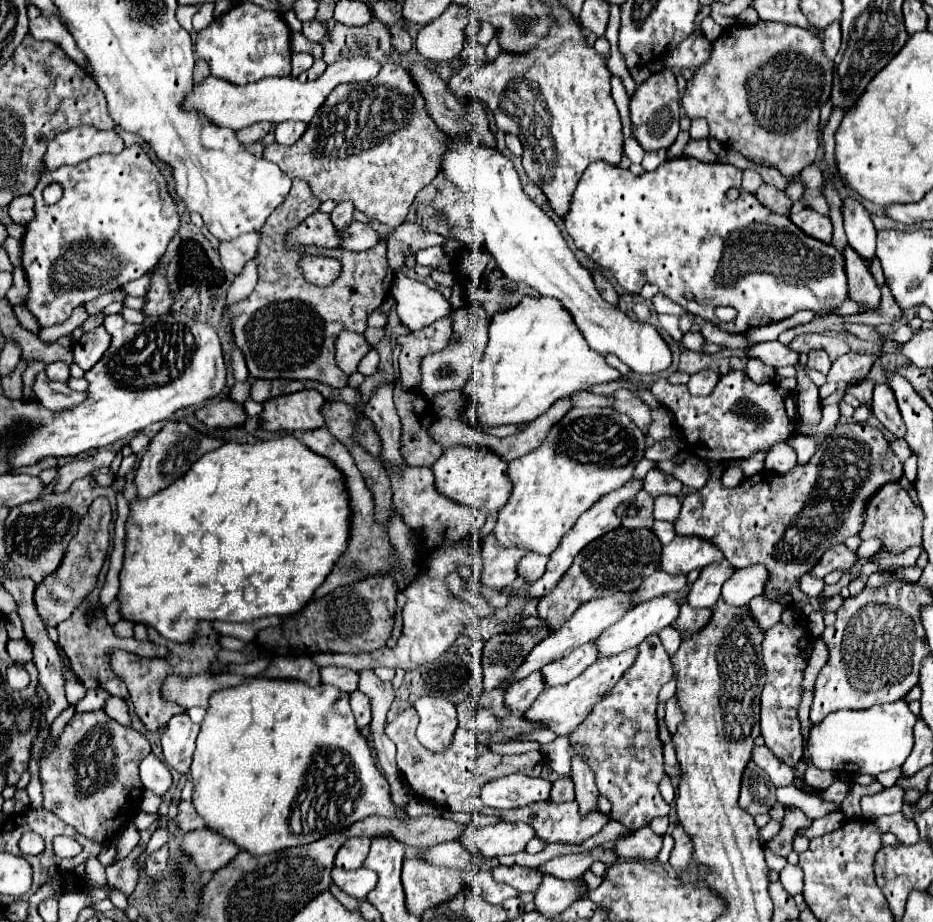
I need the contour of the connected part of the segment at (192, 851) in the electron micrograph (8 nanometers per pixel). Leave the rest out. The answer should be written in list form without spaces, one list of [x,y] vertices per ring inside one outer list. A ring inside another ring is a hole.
[[[210,827],[188,831],[182,839],[182,849],[202,871],[218,871],[238,853],[236,843],[228,841],[228,837],[216,833]]]

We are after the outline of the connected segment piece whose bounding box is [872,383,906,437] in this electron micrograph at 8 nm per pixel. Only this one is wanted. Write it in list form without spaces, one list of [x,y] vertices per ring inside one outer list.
[[[878,383],[874,387],[874,399],[872,399],[872,407],[874,407],[874,417],[886,427],[890,429],[896,437],[904,437],[906,427],[902,421],[902,415],[898,411],[896,399],[892,389],[886,383]]]

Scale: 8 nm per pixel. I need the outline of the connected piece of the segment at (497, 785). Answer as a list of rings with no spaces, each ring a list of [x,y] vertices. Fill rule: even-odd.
[[[522,773],[492,779],[482,787],[480,799],[486,807],[516,809],[532,801],[548,801],[552,783],[542,777],[528,777]]]

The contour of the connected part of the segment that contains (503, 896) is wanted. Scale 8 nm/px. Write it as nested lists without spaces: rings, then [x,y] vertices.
[[[488,871],[488,875],[490,875],[490,879],[488,879],[488,883],[484,885],[484,889],[482,889],[482,897],[484,897],[488,903],[500,905],[500,903],[504,903],[506,899],[512,899],[512,897],[518,897],[518,895],[520,895],[520,891],[514,891],[510,885],[498,883],[498,881],[492,877],[492,871]]]

